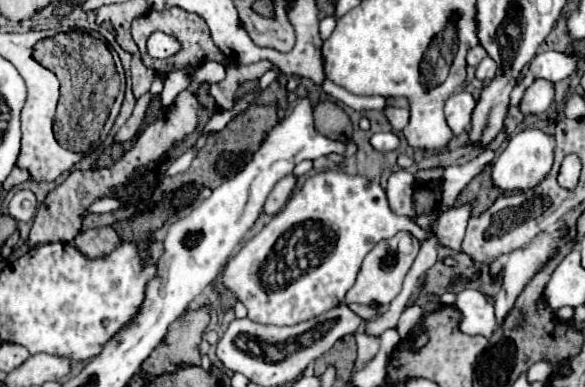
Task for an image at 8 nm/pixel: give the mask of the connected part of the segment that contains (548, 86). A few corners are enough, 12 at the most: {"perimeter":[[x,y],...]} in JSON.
{"perimeter":[[535,79],[519,103],[523,115],[541,115],[553,103],[553,83]]}

